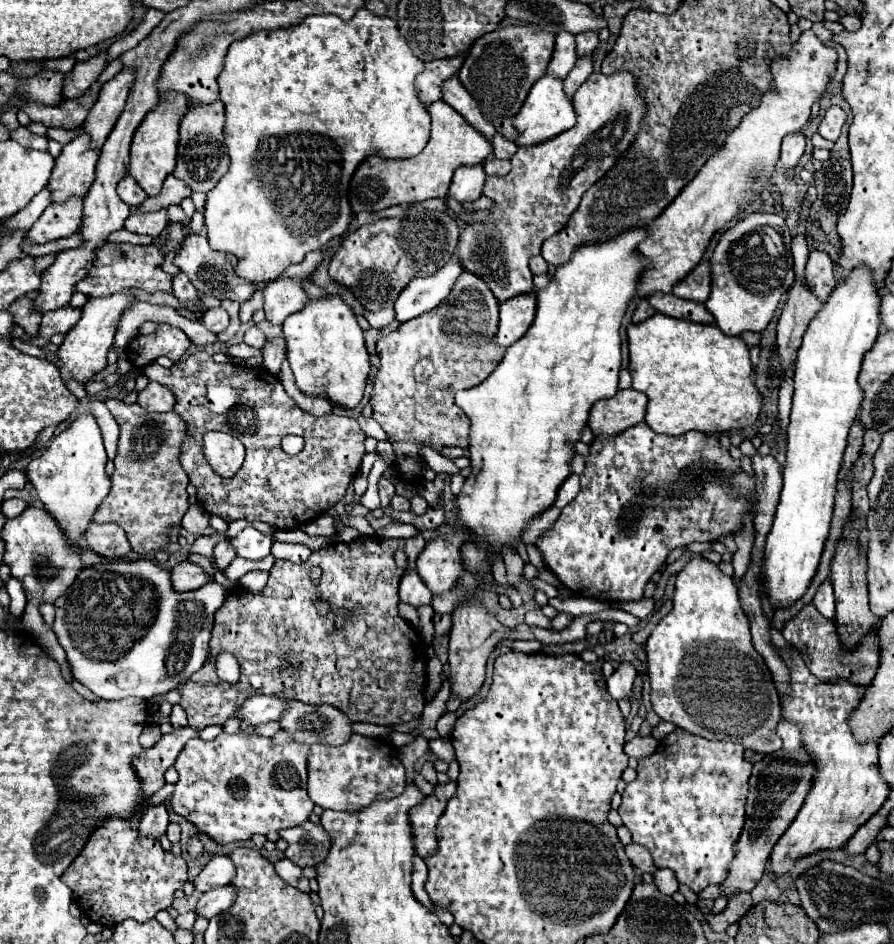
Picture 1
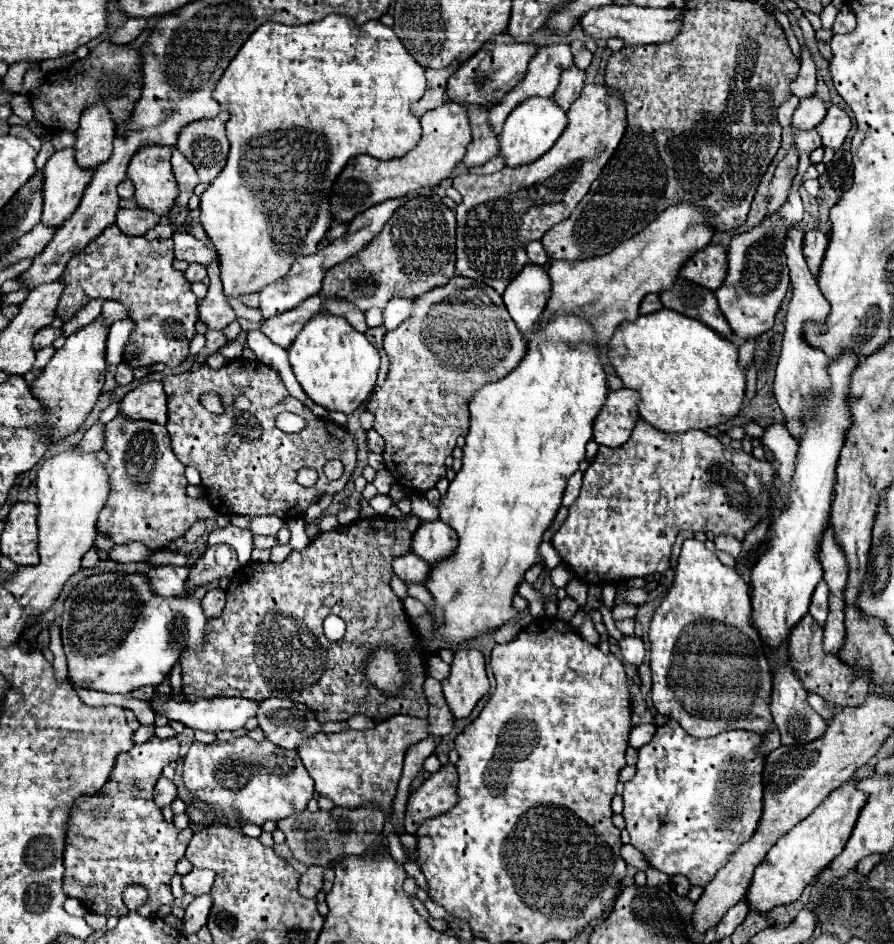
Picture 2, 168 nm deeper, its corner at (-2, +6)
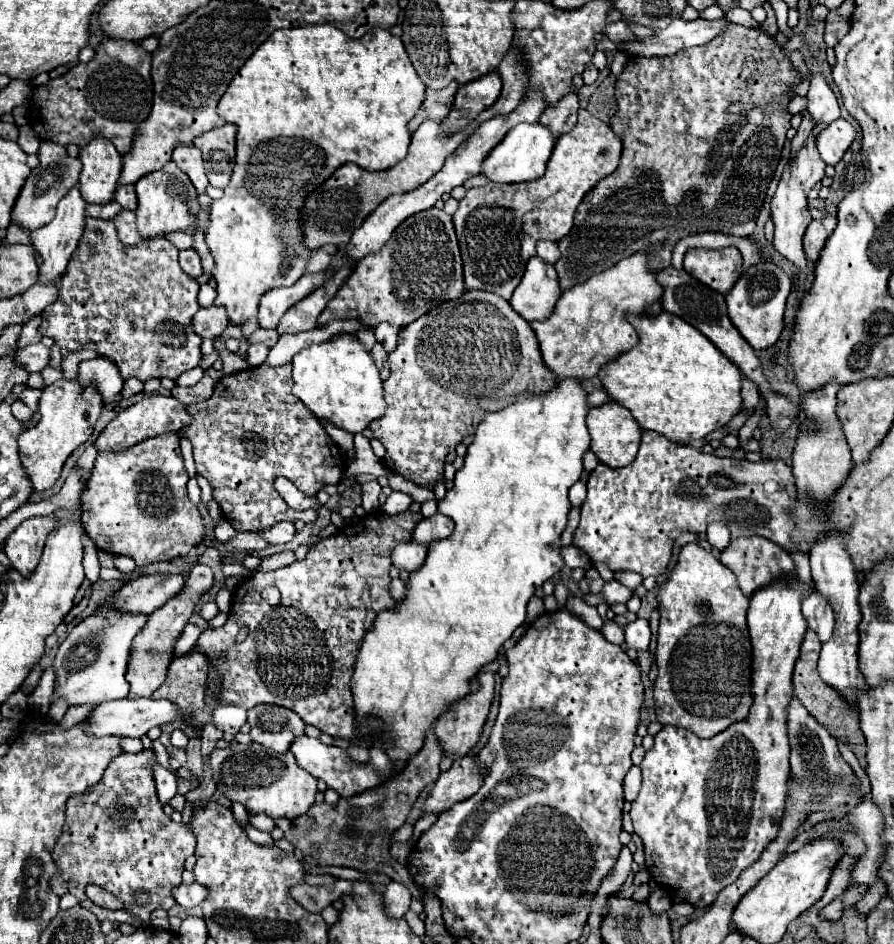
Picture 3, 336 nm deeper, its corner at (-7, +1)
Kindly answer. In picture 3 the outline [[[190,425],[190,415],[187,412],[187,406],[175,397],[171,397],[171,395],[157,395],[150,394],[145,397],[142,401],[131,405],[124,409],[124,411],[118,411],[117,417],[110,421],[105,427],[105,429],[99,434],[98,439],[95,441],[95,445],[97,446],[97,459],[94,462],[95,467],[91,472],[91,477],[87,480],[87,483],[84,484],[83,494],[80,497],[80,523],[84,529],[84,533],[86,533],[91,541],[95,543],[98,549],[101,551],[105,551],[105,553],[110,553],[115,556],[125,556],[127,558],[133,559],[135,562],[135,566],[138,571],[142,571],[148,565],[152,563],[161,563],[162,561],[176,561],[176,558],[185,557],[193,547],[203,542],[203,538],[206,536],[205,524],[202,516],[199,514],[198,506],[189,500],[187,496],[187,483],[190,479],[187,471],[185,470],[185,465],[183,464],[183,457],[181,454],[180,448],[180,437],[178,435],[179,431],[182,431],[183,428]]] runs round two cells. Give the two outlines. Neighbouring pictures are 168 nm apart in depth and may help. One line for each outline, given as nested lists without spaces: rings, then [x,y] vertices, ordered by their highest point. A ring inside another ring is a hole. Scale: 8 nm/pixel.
[[[150,394],[124,411],[118,411],[117,417],[108,423],[94,444],[99,452],[121,452],[145,439],[163,435],[163,433],[179,432],[189,425],[190,415],[184,403],[171,395],[167,397],[162,394]]]
[[[169,432],[145,439],[125,451],[99,452],[91,477],[84,484],[79,506],[84,533],[101,551],[133,559],[138,571],[152,563],[185,557],[206,536],[198,506],[193,505],[187,496],[186,485],[190,477],[183,464],[179,440],[178,432]]]

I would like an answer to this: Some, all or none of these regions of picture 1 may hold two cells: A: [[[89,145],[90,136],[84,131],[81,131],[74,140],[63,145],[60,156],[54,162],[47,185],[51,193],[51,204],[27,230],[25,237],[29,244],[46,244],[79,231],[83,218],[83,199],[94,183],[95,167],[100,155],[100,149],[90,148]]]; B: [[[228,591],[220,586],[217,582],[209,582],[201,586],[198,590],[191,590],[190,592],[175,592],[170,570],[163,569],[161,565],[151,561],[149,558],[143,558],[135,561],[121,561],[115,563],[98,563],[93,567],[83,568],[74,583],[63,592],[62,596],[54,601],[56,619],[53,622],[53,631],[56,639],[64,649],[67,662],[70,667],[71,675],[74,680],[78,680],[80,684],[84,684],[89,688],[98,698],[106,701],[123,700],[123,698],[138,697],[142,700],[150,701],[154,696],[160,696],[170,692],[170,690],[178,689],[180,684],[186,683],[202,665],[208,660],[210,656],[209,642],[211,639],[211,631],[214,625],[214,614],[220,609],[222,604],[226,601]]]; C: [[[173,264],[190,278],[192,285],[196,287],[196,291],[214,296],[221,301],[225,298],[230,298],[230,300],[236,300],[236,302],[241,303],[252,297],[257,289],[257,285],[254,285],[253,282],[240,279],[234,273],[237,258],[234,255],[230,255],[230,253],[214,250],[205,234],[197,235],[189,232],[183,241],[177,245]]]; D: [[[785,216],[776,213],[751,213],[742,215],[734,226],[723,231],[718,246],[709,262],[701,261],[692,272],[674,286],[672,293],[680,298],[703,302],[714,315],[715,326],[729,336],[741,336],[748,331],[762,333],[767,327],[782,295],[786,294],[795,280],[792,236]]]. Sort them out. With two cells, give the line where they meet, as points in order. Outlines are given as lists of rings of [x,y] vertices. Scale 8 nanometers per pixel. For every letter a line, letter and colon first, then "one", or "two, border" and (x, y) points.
A: two, border (82, 199), (71, 196), (61, 203), (51, 203)
B: one
C: one
D: two, border (709, 262), (710, 290), (705, 303)

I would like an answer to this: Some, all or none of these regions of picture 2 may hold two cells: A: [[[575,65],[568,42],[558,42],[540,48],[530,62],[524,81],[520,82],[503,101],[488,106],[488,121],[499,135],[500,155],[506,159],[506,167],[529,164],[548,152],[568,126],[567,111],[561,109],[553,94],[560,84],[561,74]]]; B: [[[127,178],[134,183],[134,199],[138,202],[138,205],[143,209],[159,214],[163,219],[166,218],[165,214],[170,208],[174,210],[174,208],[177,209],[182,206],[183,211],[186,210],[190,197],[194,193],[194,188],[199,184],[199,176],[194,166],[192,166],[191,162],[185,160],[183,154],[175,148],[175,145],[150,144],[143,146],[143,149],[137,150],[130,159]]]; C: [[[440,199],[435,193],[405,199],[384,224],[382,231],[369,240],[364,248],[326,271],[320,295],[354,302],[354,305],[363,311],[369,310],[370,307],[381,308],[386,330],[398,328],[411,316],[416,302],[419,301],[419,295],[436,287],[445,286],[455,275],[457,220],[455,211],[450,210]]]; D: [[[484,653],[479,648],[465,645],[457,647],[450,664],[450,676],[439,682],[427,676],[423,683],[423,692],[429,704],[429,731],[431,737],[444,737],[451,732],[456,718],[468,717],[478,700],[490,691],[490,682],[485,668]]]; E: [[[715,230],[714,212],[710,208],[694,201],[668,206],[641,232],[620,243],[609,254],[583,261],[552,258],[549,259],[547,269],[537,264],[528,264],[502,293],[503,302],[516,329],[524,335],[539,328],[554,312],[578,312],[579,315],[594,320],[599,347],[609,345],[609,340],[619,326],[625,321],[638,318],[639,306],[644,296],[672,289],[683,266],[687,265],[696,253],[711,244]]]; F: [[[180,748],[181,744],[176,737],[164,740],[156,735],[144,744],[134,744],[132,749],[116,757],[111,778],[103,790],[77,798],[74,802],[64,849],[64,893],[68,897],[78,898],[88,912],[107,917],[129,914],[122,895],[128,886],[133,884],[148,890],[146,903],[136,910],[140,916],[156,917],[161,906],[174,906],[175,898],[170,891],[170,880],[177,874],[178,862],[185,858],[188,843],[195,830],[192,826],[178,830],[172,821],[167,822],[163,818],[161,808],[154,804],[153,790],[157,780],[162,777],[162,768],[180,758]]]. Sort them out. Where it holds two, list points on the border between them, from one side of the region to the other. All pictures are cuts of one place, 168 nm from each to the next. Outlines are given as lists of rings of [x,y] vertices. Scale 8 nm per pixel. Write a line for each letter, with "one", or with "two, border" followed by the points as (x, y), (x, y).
A: two, border (552, 96), (533, 95), (525, 97), (507, 114), (499, 135)
B: two, border (174, 146), (170, 154), (170, 167), (176, 184), (174, 207)
C: two, border (417, 296), (415, 294), (397, 294), (383, 309)
D: two, border (441, 682), (443, 697), (454, 719)
E: two, border (547, 269), (551, 290), (541, 313), (541, 323)
F: one

